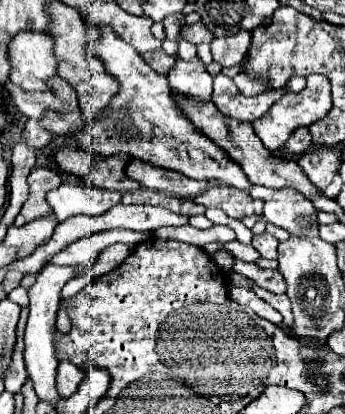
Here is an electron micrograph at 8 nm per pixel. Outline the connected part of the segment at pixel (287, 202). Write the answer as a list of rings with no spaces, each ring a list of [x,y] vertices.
[[[255,185],[251,191],[251,197],[265,201],[263,217],[267,223],[273,223],[291,235],[303,237],[307,233],[307,227],[303,227],[297,219],[309,217],[309,221],[315,221],[317,211],[299,191],[295,189],[267,189],[261,185]]]

